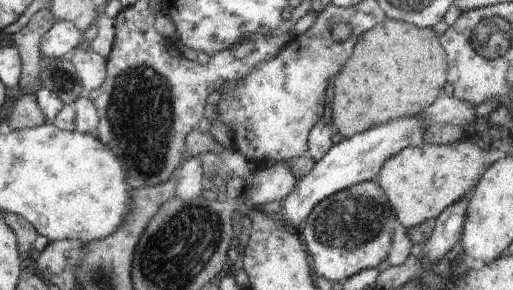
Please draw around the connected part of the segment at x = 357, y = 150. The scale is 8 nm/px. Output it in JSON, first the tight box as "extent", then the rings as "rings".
{"extent":[279,114,427,231],"rings":[[[421,114],[404,116],[396,120],[388,120],[384,124],[334,143],[319,161],[315,161],[312,172],[296,181],[296,188],[283,200],[279,218],[288,227],[298,231],[319,202],[355,184],[375,180],[376,174],[388,158],[397,155],[406,147],[420,147],[424,144],[427,126]]]}

